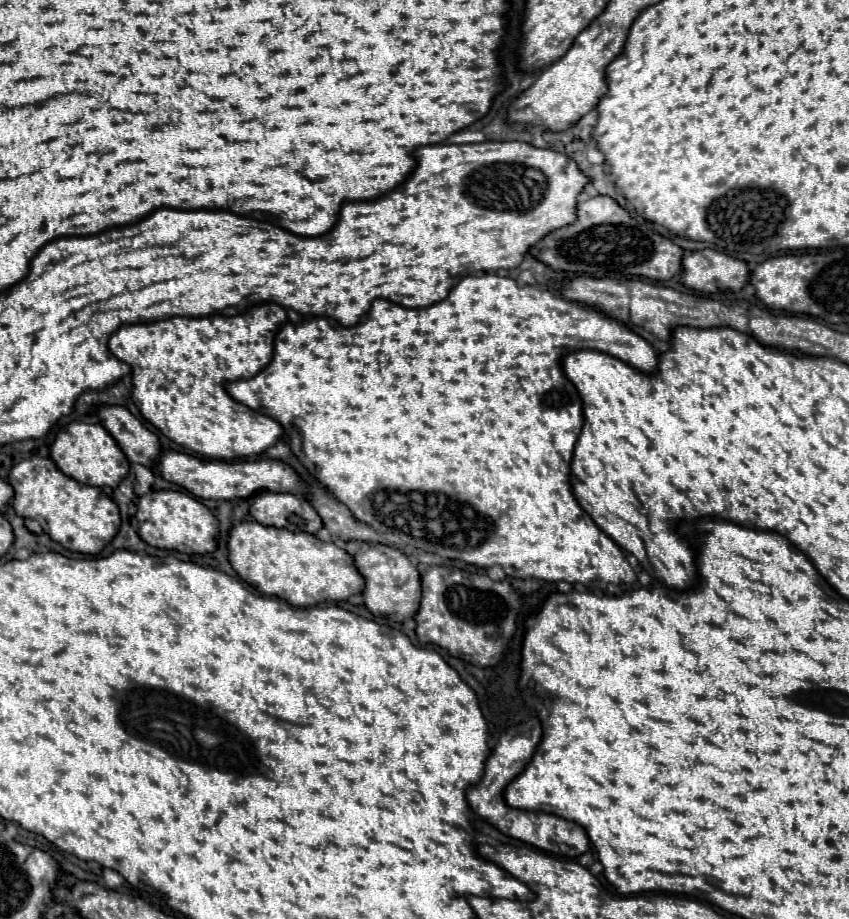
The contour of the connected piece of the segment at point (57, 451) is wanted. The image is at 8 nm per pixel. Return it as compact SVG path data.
M72 422L66 430L62 430L52 448L50 458L56 462L56 466L70 478L74 478L80 484L88 486L110 486L116 488L130 472L130 464L116 444L116 440L106 432L104 426L96 424L84 424L84 422Z

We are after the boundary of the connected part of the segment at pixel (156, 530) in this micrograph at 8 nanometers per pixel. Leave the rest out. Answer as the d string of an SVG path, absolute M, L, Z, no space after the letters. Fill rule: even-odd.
M152 490L150 494L139 497L137 502L135 517L138 520L138 534L150 546L164 550L178 550L186 554L208 554L216 550L216 536L220 532L218 520L196 498L184 492Z

